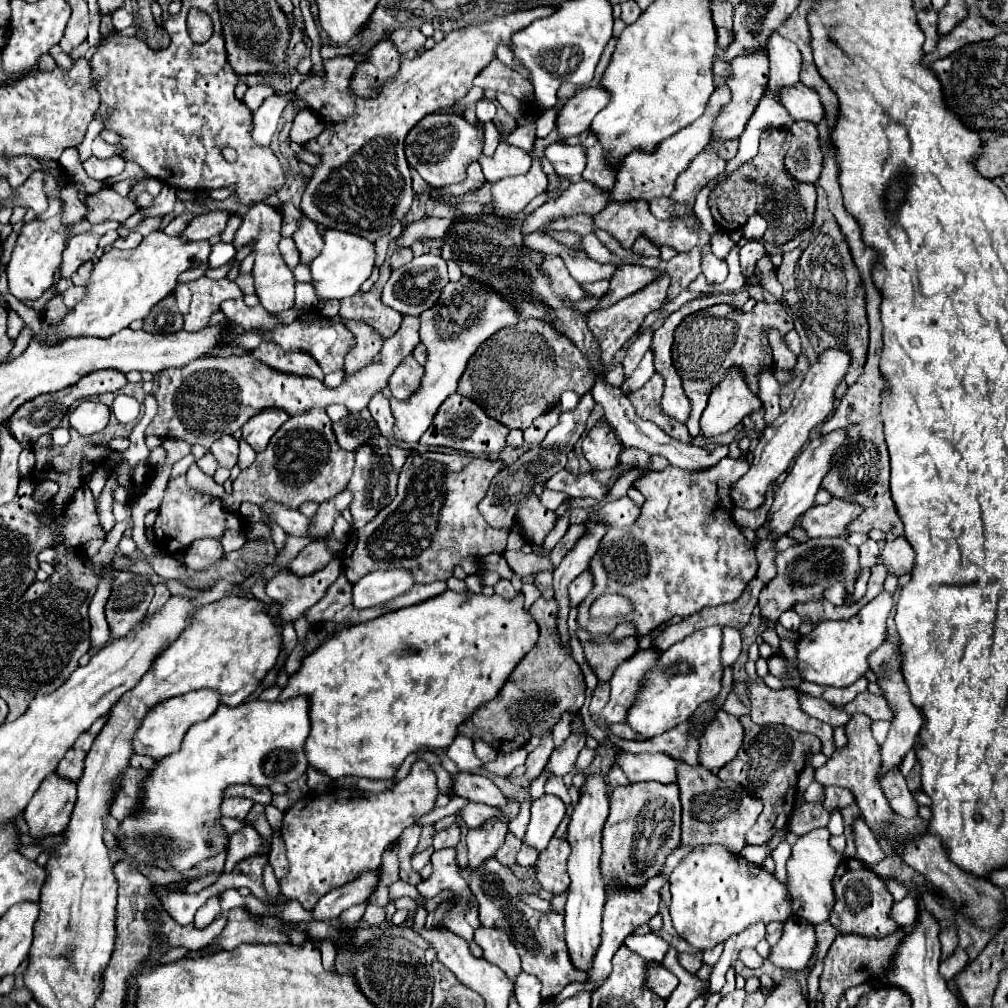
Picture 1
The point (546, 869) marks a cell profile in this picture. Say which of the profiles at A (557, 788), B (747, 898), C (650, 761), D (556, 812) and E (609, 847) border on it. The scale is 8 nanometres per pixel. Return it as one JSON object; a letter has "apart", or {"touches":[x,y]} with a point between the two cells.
{"A":"apart","B":"apart","C":"apart","D":{"touches":[546,845]},"E":"apart"}

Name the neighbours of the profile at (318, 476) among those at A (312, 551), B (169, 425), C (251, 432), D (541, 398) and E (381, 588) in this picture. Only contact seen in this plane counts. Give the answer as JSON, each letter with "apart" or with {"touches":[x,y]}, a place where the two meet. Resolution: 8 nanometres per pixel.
{"A":"apart","B":{"touches":[307,410]},"C":{"touches":[273,434]},"D":"apart","E":"apart"}

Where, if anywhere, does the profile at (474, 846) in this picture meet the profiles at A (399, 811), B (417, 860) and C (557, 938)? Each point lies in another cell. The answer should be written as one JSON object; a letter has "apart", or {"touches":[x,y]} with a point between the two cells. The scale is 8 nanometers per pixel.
{"A":"apart","B":"apart","C":{"touches":[480,864]}}

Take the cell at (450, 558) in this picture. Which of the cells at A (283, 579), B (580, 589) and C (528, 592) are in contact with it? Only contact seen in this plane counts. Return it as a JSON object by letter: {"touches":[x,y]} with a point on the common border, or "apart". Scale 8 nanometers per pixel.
{"A":{"touches":[341,564]},"B":"apart","C":"apart"}

